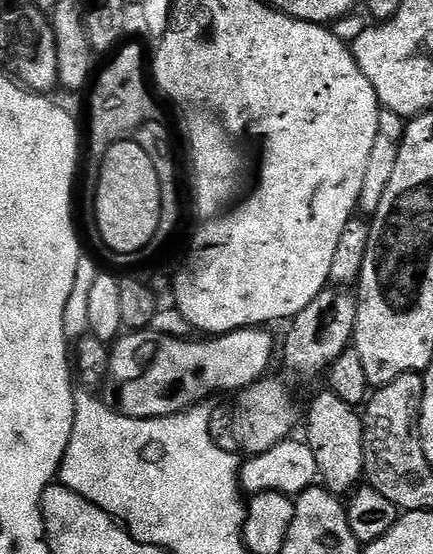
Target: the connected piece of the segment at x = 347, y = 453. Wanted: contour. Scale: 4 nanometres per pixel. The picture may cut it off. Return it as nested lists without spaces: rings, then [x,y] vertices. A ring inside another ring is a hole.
[[[325,388],[322,394],[314,396],[309,415],[303,418],[303,430],[304,426],[303,438],[315,456],[320,485],[338,496],[352,495],[362,485],[365,476],[365,423],[362,415]]]

